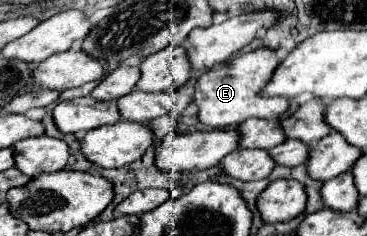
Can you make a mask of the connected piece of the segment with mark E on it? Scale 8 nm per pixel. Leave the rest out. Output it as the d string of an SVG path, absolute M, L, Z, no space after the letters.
M259 48L241 56L235 56L213 70L205 72L197 84L193 102L199 106L199 122L211 128L233 128L247 118L279 118L289 110L289 100L283 96L267 98L259 92L271 82L275 68L279 66L281 58L271 48Z

